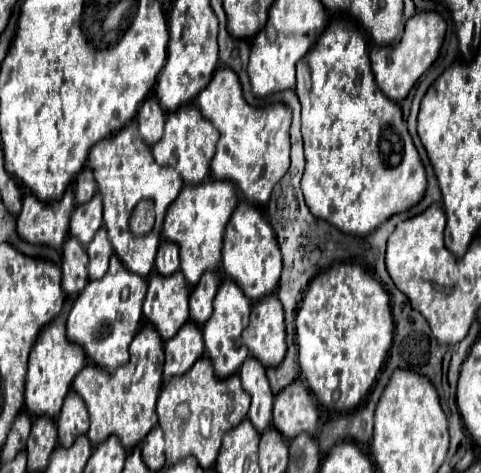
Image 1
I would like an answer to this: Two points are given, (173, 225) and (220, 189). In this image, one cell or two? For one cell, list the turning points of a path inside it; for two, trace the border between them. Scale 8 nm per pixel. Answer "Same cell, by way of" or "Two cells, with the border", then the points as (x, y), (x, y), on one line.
Same cell, by way of (189, 195)

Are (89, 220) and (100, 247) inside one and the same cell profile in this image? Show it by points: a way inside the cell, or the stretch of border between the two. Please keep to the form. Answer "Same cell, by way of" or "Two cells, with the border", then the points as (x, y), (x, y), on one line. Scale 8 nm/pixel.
Two cells, with the border (86, 247), (92, 241), (92, 238), (94, 238), (96, 232), (98, 232), (98, 230), (100, 230), (100, 228), (103, 227)

